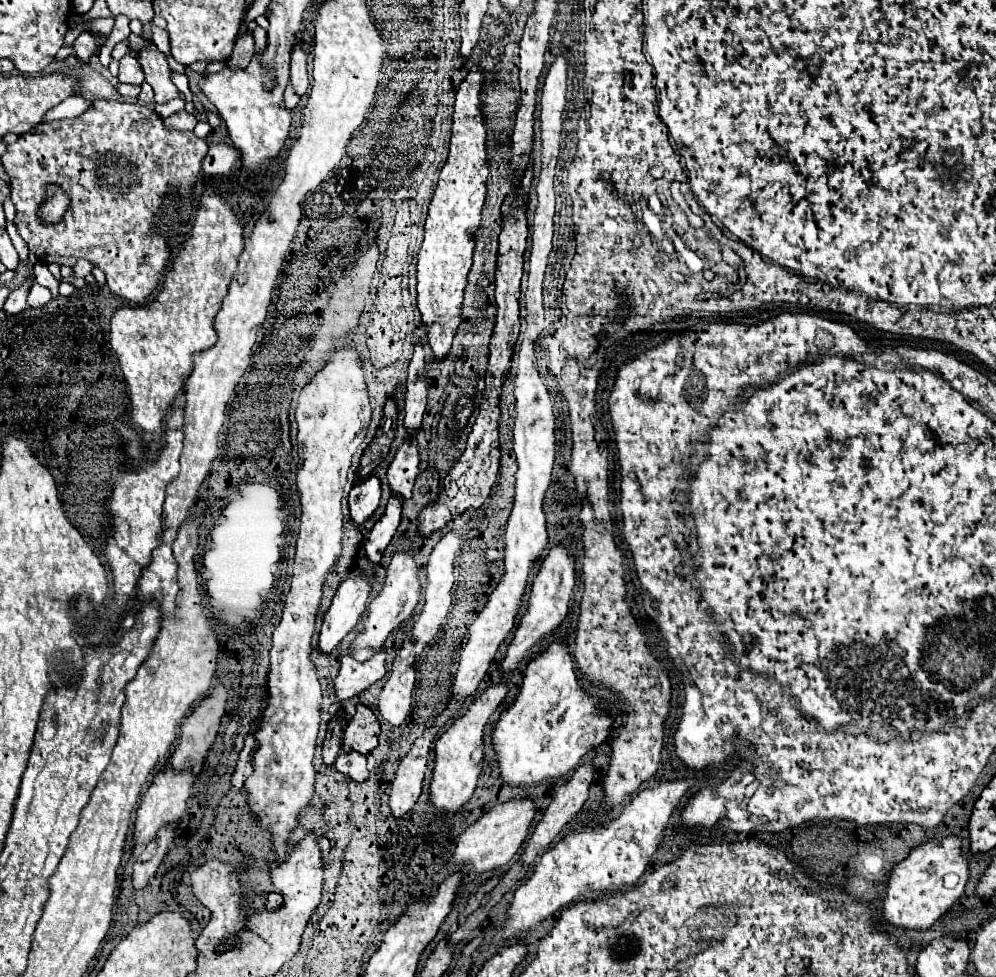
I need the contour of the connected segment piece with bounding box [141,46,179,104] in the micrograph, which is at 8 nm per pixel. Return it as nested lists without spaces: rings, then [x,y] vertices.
[[[155,46],[141,50],[141,66],[145,72],[145,82],[149,82],[155,92],[157,104],[167,104],[169,100],[179,98],[179,90],[171,82],[173,72],[167,66],[165,56]]]

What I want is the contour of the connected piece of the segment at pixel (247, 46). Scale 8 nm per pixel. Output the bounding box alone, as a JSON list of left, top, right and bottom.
[227,34,255,70]

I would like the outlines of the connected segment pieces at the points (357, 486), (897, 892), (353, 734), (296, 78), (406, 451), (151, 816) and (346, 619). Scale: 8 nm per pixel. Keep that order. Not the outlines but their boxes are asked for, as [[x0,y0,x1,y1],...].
[[349,474,381,524],[883,836,969,930],[343,704,379,754],[291,48,309,96],[387,438,419,498],[133,766,193,844],[319,572,375,652]]

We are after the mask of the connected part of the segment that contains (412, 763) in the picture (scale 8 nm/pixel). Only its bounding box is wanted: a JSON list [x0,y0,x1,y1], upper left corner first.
[389,716,443,818]

